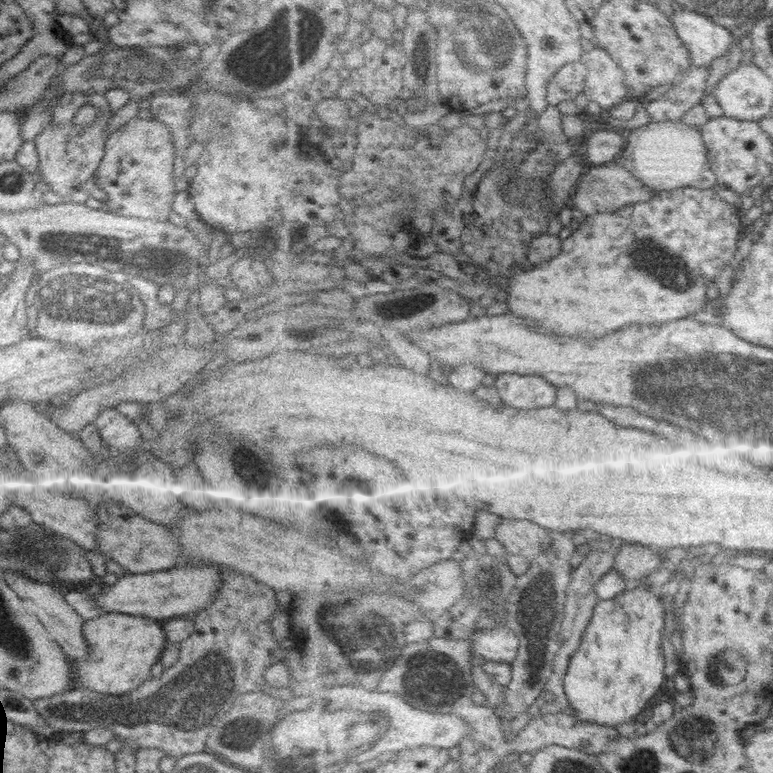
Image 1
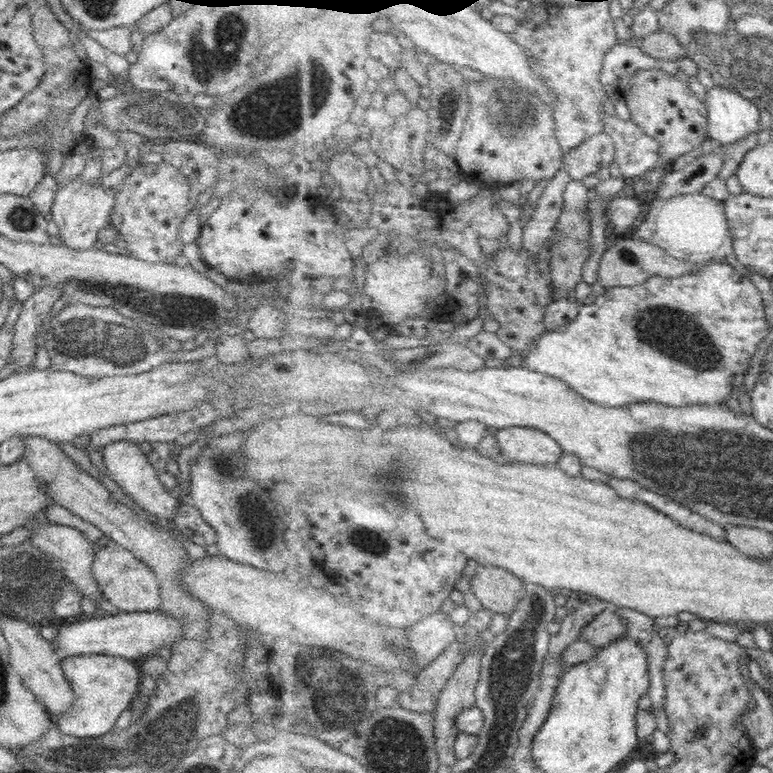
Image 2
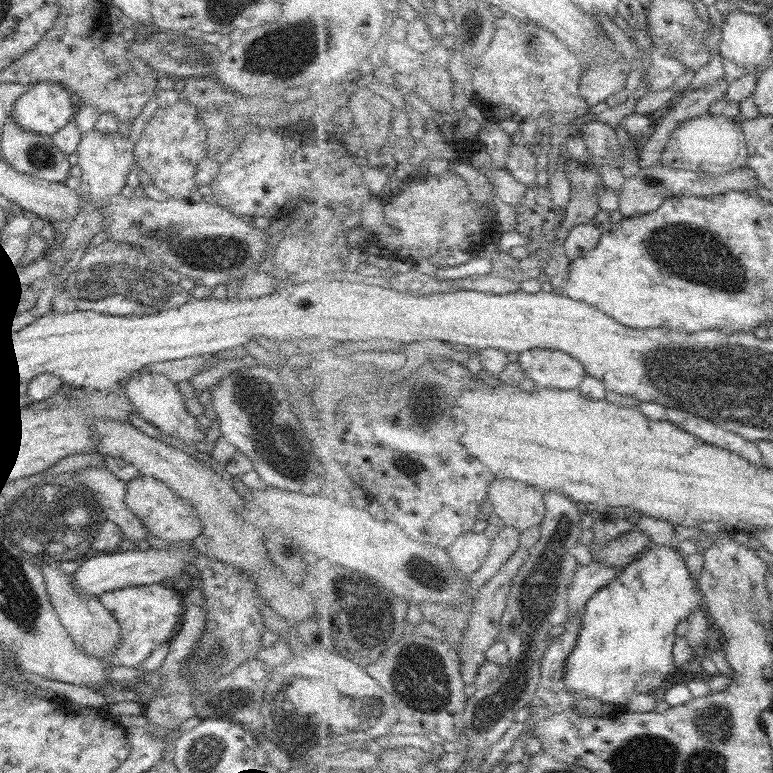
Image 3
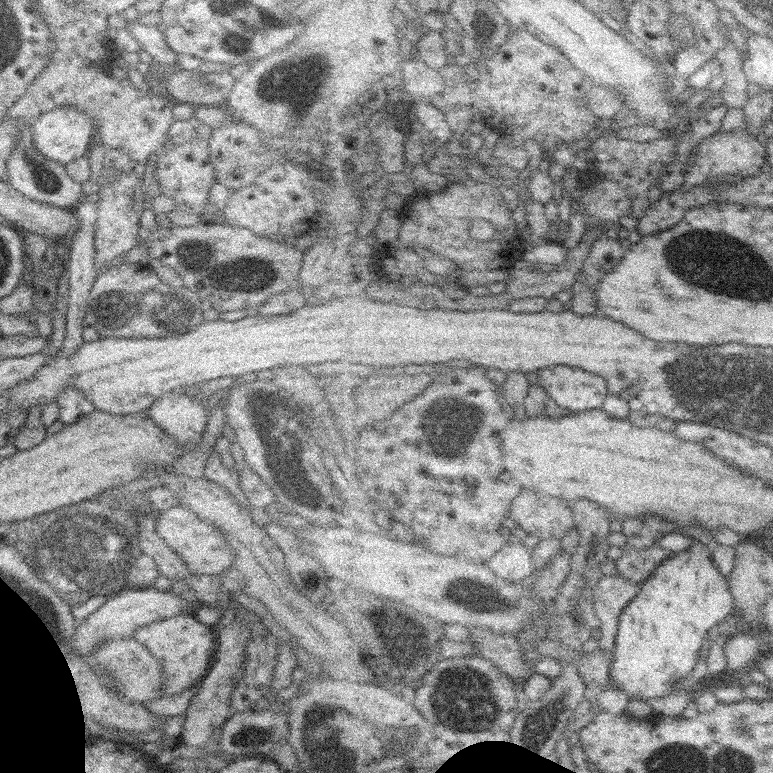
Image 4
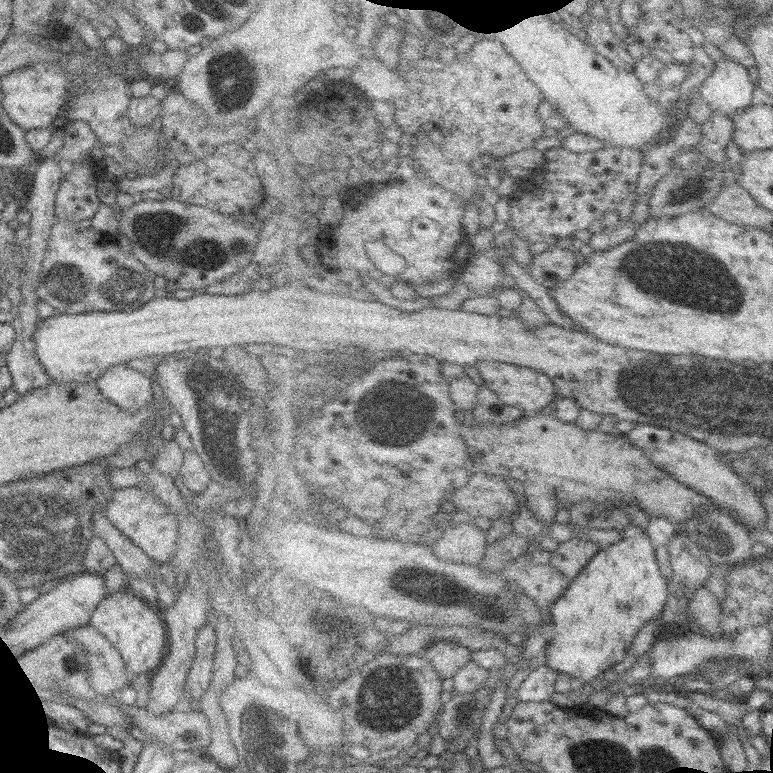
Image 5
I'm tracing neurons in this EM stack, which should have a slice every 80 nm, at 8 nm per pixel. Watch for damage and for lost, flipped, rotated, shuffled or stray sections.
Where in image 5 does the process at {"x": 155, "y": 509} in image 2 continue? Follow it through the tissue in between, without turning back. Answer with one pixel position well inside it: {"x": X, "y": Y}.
{"x": 129, "y": 391}

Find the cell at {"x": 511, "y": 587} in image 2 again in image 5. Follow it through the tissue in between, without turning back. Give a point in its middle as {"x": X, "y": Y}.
{"x": 487, "y": 497}

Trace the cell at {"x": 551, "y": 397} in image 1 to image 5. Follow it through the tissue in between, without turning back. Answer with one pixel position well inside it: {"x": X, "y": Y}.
{"x": 521, "y": 386}

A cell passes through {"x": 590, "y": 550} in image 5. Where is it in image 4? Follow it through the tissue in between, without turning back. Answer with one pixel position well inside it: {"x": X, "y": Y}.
{"x": 637, "y": 566}

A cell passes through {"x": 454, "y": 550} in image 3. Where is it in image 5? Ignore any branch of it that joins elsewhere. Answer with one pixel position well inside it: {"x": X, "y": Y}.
{"x": 463, "y": 543}

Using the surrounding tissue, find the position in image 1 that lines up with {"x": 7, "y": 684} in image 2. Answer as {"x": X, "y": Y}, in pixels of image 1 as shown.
{"x": 35, "y": 645}

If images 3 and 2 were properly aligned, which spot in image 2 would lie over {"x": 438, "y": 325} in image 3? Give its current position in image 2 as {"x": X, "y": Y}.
{"x": 411, "y": 397}

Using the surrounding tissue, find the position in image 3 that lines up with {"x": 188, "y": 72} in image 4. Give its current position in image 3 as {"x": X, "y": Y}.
{"x": 176, "y": 44}

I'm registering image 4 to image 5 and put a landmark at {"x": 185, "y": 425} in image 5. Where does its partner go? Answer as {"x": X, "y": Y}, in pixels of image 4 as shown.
{"x": 245, "y": 445}

